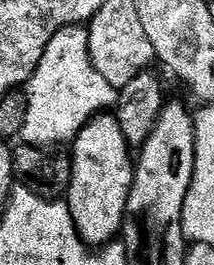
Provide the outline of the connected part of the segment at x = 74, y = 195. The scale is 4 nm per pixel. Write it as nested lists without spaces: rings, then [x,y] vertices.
[[[112,112],[98,113],[71,142],[71,183],[67,204],[81,240],[90,247],[104,247],[125,228],[127,199],[135,172],[135,153]]]

